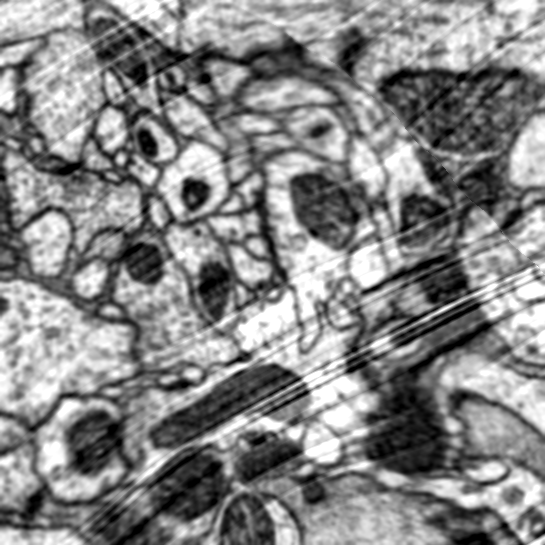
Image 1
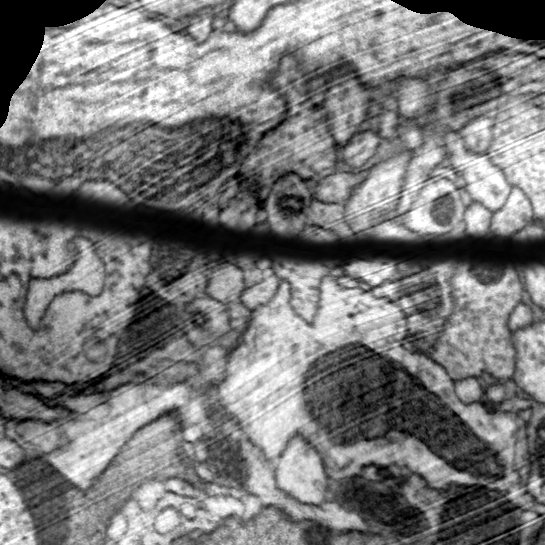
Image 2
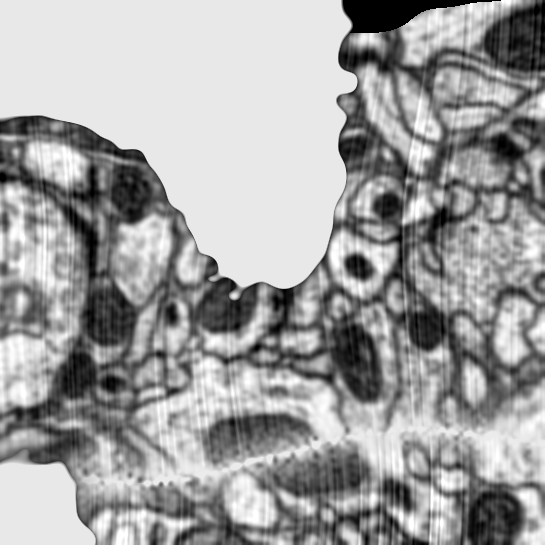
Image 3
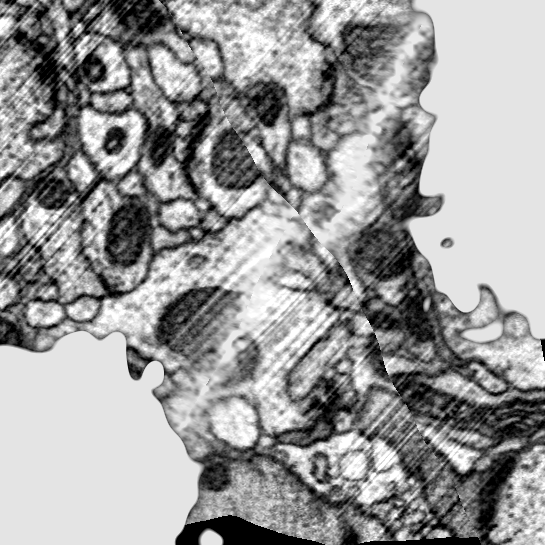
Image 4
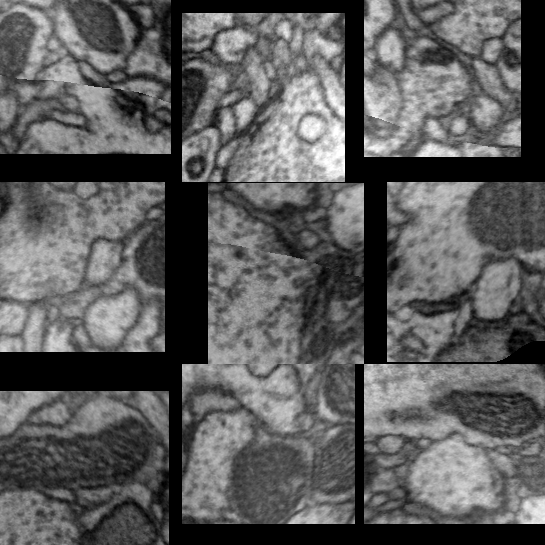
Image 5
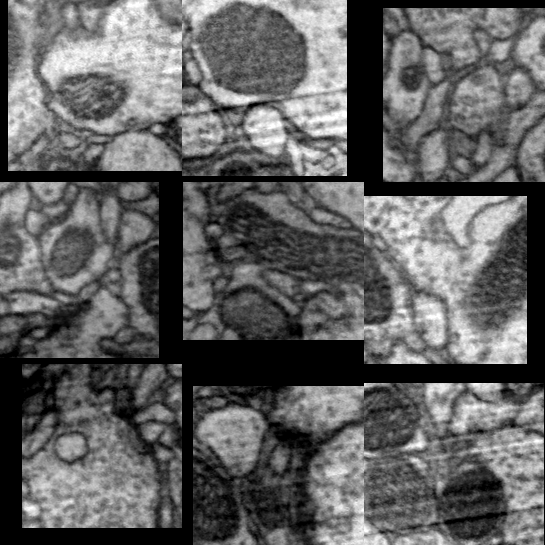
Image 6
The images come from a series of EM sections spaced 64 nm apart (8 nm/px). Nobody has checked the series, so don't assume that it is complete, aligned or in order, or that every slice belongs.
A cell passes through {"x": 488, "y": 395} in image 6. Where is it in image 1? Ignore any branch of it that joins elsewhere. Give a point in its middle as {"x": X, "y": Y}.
{"x": 192, "y": 376}

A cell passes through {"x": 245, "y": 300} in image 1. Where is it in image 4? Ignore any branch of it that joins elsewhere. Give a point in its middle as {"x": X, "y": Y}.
{"x": 160, "y": 237}

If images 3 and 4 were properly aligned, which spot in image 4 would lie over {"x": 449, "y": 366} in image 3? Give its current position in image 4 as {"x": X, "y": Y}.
{"x": 30, "y": 219}

